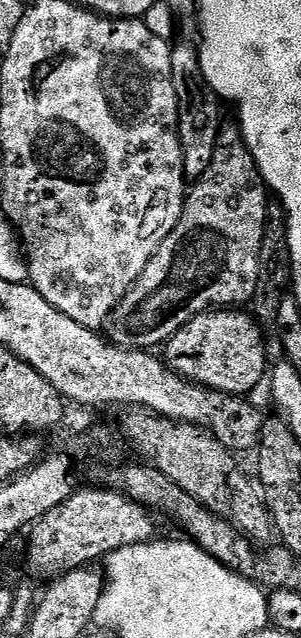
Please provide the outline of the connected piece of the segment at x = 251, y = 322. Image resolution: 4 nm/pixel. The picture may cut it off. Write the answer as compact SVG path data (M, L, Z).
M212 310L192 316L187 324L181 325L166 341L161 356L174 372L181 373L196 384L231 392L234 396L251 394L262 380L264 383L269 372L263 334L265 332L259 321L246 311Z

